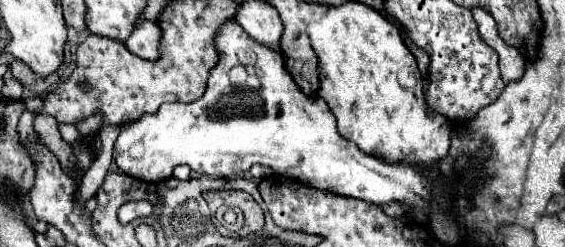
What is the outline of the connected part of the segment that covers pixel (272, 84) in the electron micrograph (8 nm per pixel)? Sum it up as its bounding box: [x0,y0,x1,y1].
[113,20,431,220]

